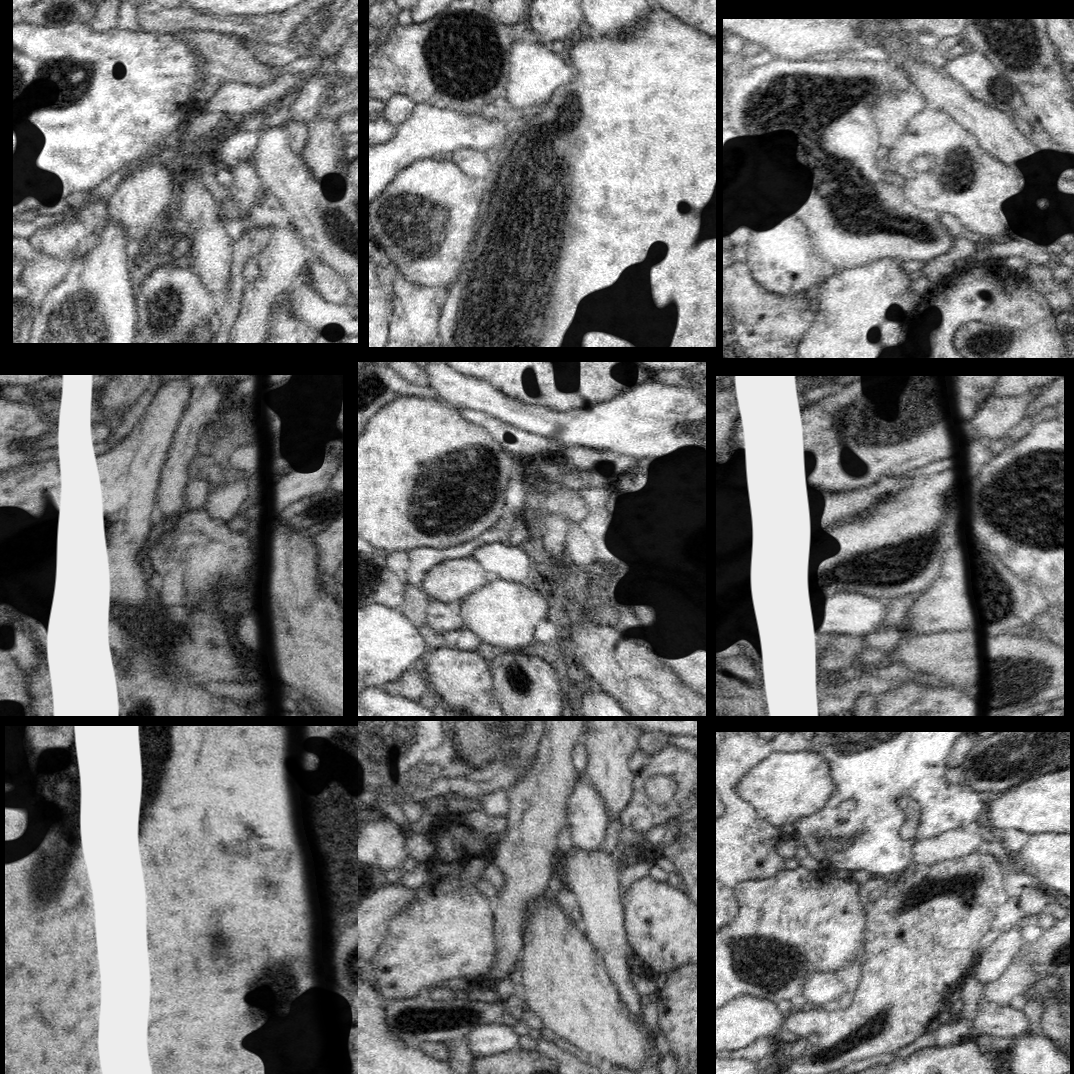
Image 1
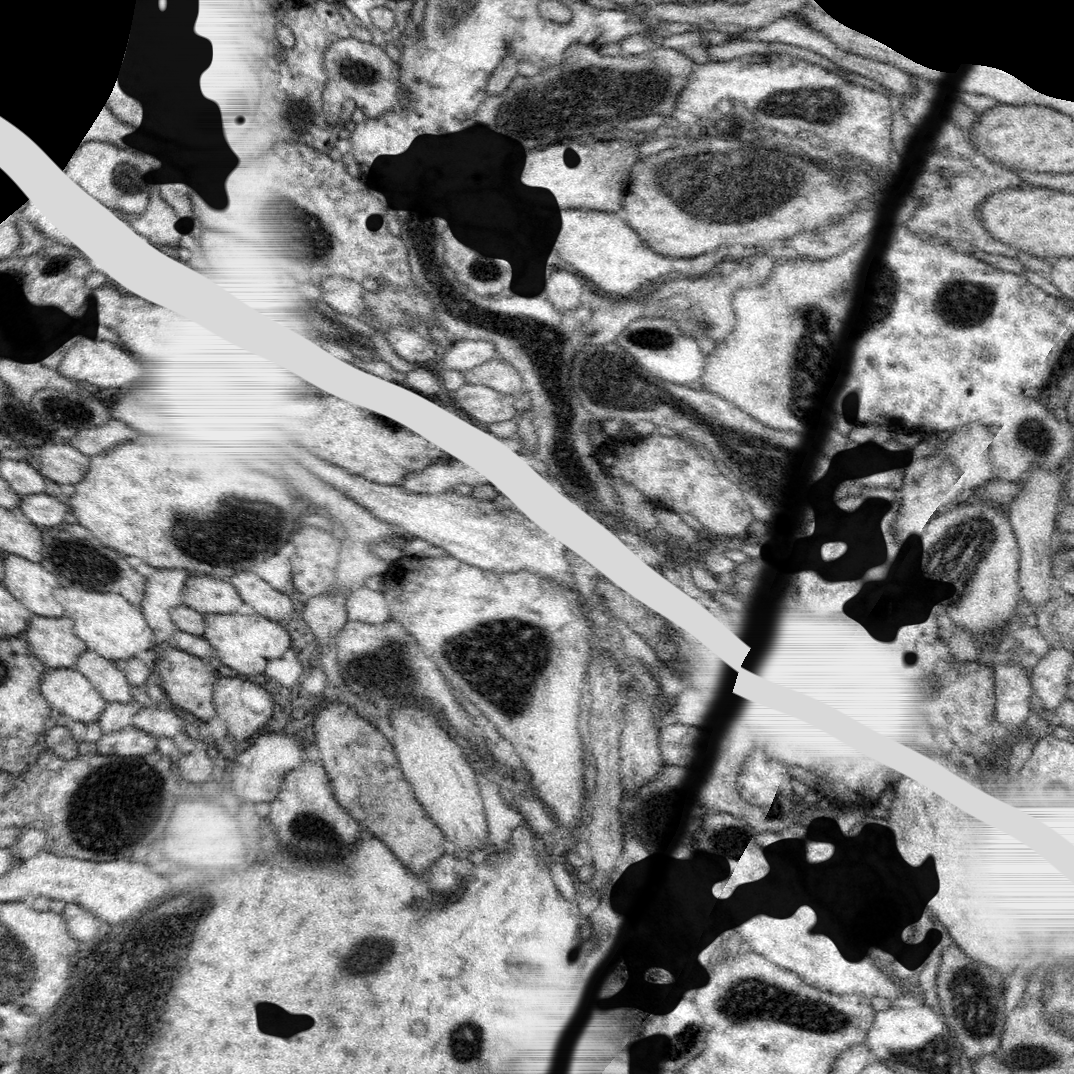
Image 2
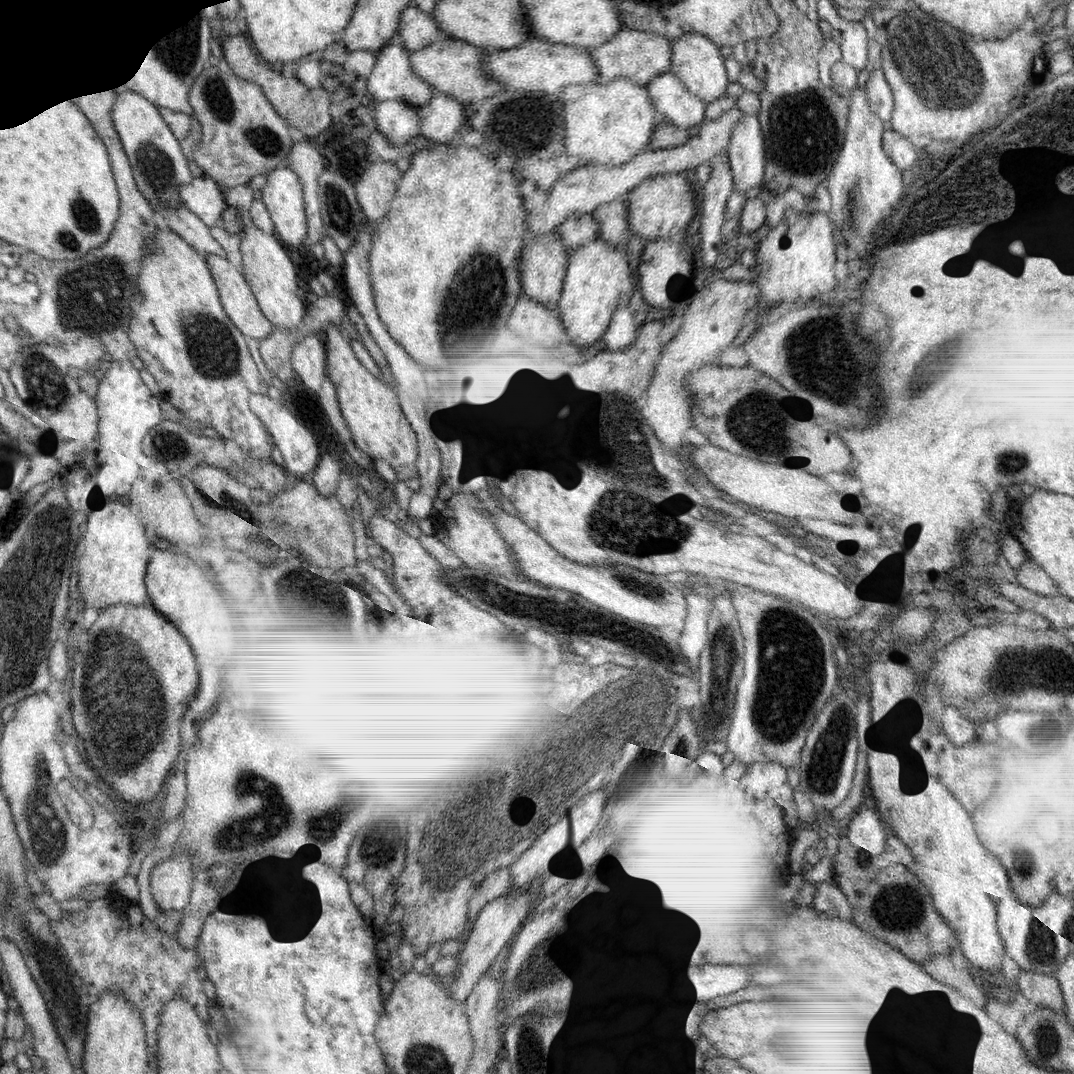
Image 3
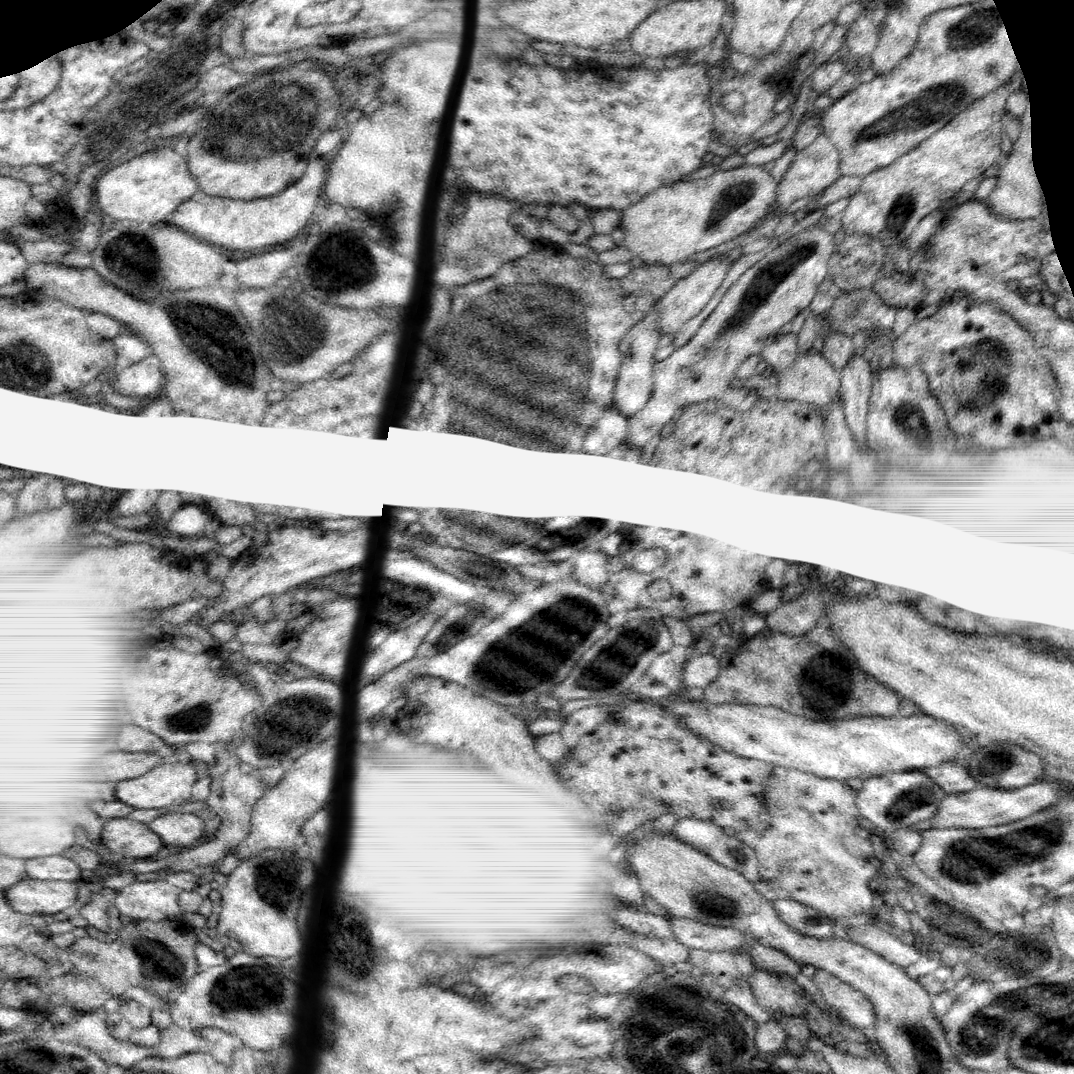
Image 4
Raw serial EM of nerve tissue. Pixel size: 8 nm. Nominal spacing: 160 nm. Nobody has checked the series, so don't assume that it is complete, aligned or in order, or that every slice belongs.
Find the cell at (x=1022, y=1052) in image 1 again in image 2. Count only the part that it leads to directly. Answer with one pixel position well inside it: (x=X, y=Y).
(x=437, y=479)

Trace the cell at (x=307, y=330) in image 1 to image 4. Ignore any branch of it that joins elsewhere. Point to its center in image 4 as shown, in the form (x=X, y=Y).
(x=856, y=383)

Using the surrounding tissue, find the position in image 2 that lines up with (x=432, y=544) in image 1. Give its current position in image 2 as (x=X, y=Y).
(x=193, y=561)

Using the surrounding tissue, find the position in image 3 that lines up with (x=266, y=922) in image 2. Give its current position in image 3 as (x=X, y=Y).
(x=881, y=310)

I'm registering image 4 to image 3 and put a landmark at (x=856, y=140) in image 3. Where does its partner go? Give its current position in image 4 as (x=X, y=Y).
(x=193, y=1005)

